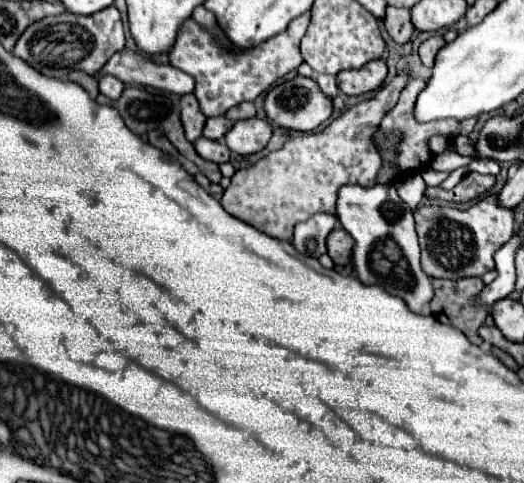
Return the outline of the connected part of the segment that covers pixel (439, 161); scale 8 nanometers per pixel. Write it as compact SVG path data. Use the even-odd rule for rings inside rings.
M444 152L444 154L438 154L430 166L432 166L434 170L448 170L448 172L452 172L452 170L456 170L456 168L460 168L460 166L470 164L470 160L472 160L472 158L462 158L462 156L458 156L456 152Z

